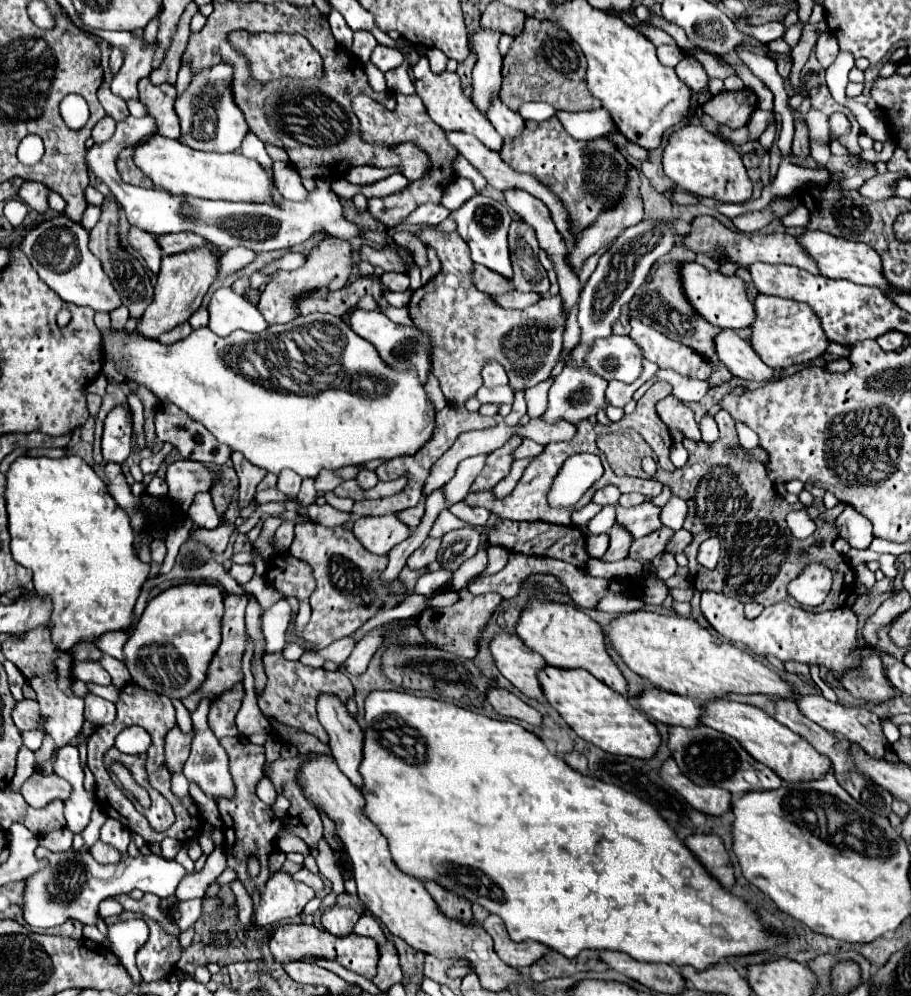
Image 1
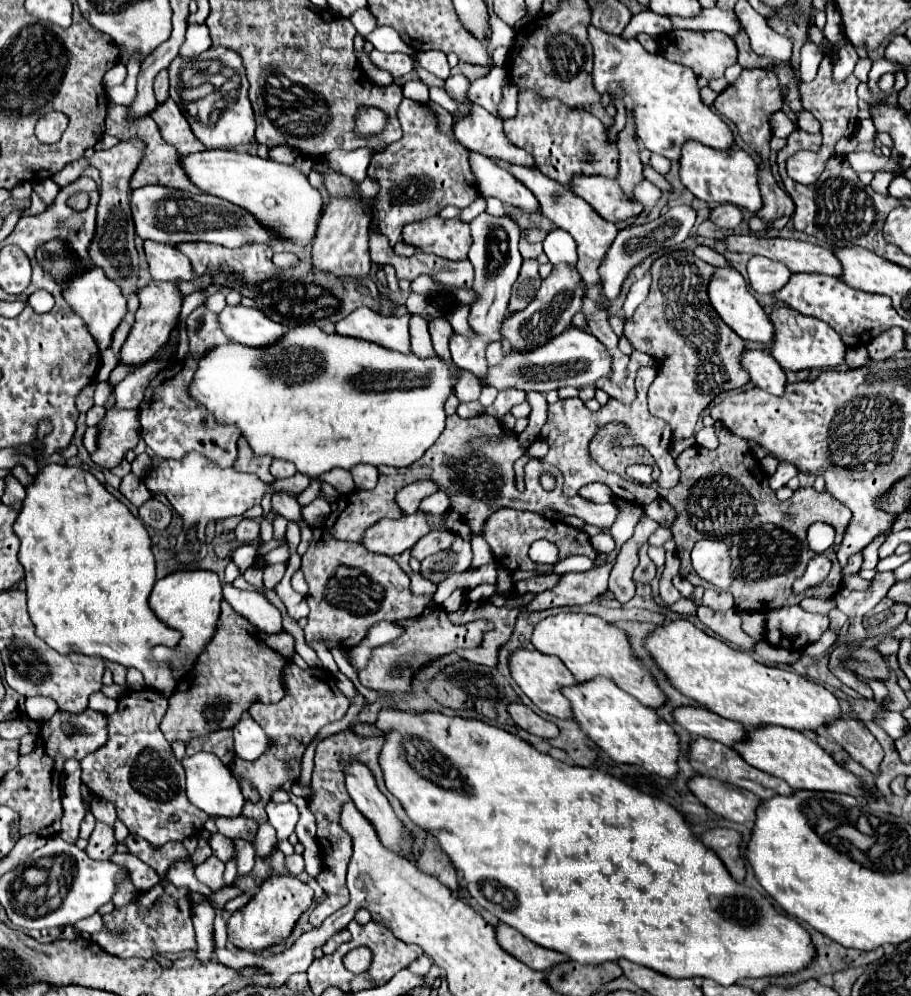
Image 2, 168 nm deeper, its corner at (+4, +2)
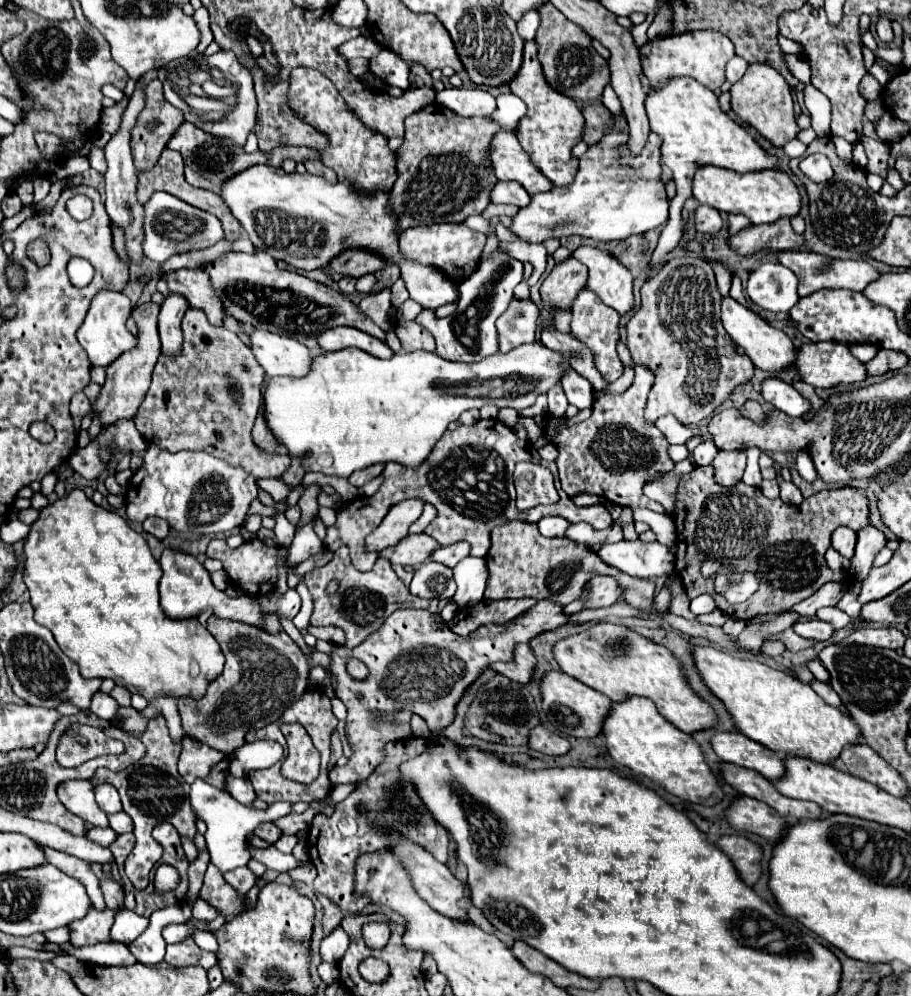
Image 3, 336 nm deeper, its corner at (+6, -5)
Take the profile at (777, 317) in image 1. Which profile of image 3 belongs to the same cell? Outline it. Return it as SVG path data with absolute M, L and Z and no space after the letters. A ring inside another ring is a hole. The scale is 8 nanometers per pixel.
M815 342L799 348L795 362L803 382L813 388L833 388L837 384L853 384L867 378L865 364L859 362L847 344Z

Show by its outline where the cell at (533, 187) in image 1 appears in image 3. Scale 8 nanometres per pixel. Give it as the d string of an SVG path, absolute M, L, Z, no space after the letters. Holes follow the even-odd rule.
M581 246L575 250L573 258L589 268L587 288L591 288L607 306L615 308L619 316L625 316L635 308L633 276L611 254L591 246Z

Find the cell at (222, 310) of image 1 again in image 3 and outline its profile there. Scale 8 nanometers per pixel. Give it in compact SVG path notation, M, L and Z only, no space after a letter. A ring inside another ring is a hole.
M253 330L251 342L251 350L267 376L303 378L303 374L309 374L311 358L315 358L315 354L301 342L267 330Z

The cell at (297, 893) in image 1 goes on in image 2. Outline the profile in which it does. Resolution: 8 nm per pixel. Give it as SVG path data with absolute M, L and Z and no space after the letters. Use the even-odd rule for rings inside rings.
M271 875L259 887L259 891L251 897L251 901L233 913L227 923L227 937L233 945L245 951L263 951L275 943L275 939L283 939L291 933L295 921L307 911L313 903L313 889L299 881L293 875Z

